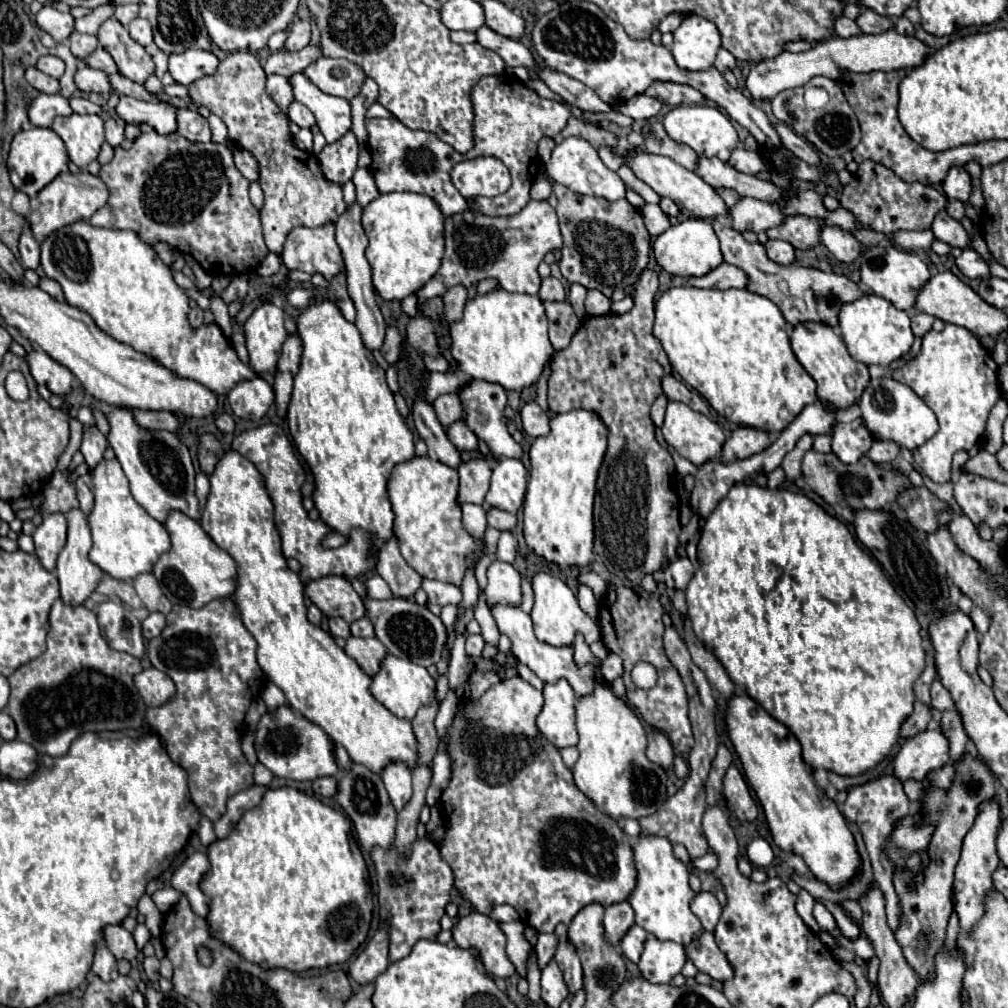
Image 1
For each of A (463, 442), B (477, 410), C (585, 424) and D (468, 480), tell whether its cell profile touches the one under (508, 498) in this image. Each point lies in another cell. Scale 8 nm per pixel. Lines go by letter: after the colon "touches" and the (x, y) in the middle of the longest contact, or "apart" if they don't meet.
A: apart
B: touches (510, 457)
C: touches (525, 488)
D: touches (489, 483)

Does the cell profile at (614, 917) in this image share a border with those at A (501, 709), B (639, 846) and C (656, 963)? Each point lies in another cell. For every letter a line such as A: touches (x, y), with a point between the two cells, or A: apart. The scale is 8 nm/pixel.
A: touches (616, 902)
B: touches (632, 910)
C: apart

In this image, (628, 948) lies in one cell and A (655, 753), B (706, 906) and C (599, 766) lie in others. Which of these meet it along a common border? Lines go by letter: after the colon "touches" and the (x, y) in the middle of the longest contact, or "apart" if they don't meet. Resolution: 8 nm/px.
A: apart
B: apart
C: apart

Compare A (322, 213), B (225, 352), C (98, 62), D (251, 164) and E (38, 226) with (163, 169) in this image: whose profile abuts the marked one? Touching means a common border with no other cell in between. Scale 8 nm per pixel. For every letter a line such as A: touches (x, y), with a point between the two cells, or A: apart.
A: touches (262, 232)
B: touches (122, 228)
C: apart
D: touches (236, 166)
E: touches (107, 196)

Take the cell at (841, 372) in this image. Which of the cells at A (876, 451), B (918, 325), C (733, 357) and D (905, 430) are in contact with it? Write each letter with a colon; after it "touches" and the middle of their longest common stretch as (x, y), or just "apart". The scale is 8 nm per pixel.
A: apart
B: apart
C: touches (802, 364)
D: touches (863, 390)

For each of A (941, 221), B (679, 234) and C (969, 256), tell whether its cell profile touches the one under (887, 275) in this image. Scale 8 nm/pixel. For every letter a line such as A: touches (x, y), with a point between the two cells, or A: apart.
A: apart
B: apart
C: apart

